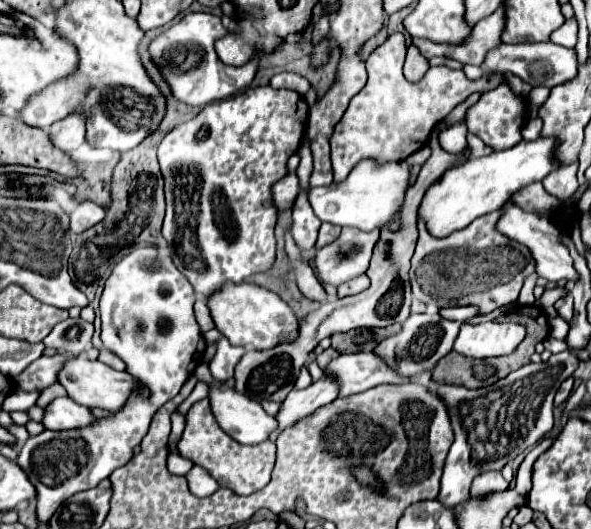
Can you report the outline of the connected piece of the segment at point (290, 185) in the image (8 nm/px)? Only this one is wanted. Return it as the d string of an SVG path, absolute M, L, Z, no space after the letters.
M289 172L285 178L281 178L275 186L273 186L273 200L277 204L277 210L285 210L291 208L295 202L295 196L299 192L299 178L295 172Z

